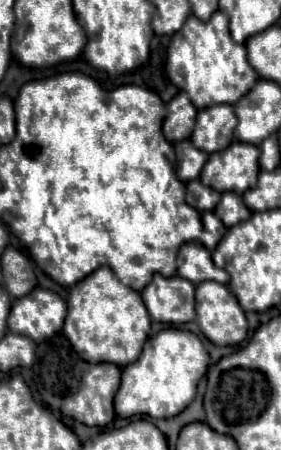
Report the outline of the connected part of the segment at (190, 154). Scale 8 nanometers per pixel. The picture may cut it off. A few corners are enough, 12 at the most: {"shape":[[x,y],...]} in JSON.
{"shape":[[190,141],[174,143],[178,179],[198,179],[208,153]]}

